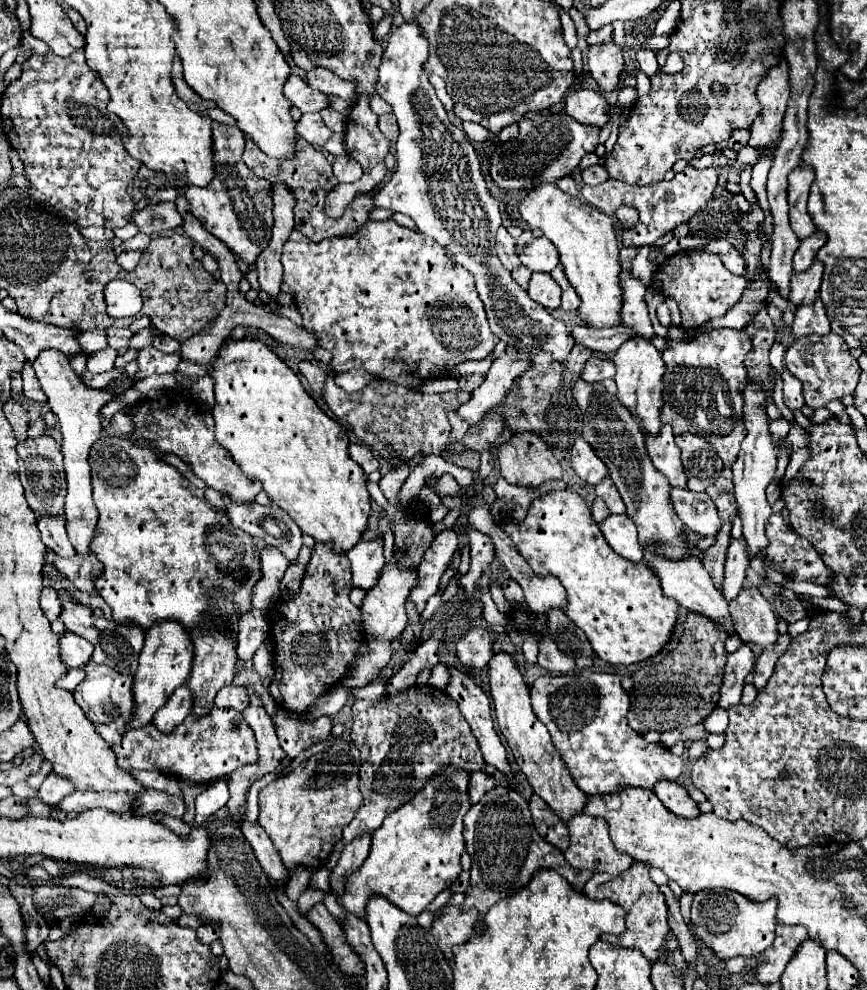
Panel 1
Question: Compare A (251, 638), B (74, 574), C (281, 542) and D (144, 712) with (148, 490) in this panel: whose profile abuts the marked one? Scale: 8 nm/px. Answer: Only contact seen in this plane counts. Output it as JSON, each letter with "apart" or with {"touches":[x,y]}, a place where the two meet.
{"A":{"touches":[240,618]},"B":{"touches":[102,570]},"C":{"touches":[237,526]},"D":{"touches":[169,620]}}

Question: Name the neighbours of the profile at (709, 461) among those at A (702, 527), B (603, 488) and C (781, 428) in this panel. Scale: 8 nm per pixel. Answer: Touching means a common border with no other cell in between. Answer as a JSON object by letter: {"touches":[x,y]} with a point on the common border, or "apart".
{"A":{"touches":[694,491]},"B":"apart","C":"apart"}

